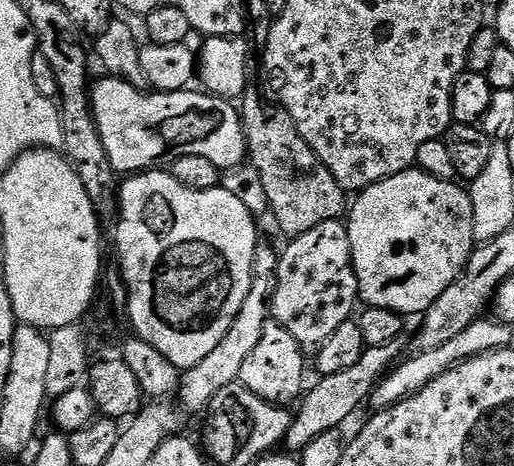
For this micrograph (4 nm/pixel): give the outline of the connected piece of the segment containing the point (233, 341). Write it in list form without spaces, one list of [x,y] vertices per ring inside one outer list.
[[[264,244],[257,245],[254,252],[254,264],[252,265],[252,287],[222,344],[202,360],[194,368],[183,371],[180,376],[180,389],[178,399],[180,398],[180,410],[184,414],[203,415],[208,409],[210,400],[226,388],[226,384],[239,382],[242,364],[246,364],[250,352],[254,352],[254,347],[258,340],[262,340],[262,328],[270,320],[270,303],[272,301],[272,291],[276,288],[276,264],[278,261],[277,251],[272,251],[270,247]]]

